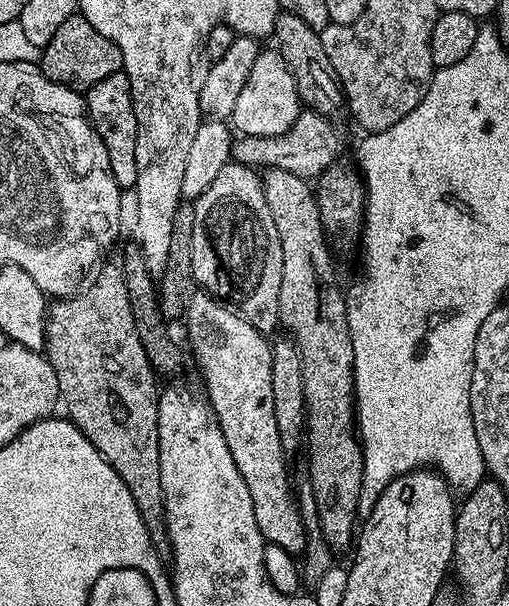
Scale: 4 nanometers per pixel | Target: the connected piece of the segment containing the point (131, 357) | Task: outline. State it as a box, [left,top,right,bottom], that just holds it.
[45,263,171,558]

